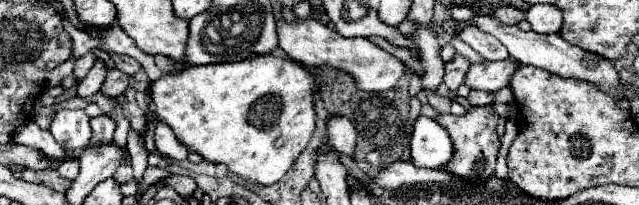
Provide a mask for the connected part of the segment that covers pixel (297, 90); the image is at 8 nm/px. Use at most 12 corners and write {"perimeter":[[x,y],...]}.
{"perimeter":[[292,59],[190,65],[152,83],[176,139],[274,185],[314,131]]}

